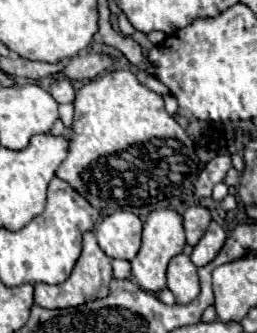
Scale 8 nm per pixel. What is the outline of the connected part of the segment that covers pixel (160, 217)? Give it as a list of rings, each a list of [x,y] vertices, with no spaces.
[[[163,208],[163,210],[155,210],[149,214],[149,218],[143,224],[143,240],[141,240],[141,250],[137,252],[137,256],[131,260],[131,276],[133,282],[137,282],[137,286],[141,290],[147,292],[161,292],[167,282],[165,282],[165,272],[167,272],[167,264],[173,256],[181,254],[185,246],[185,230],[183,230],[183,218],[181,214],[177,214],[171,208]]]

